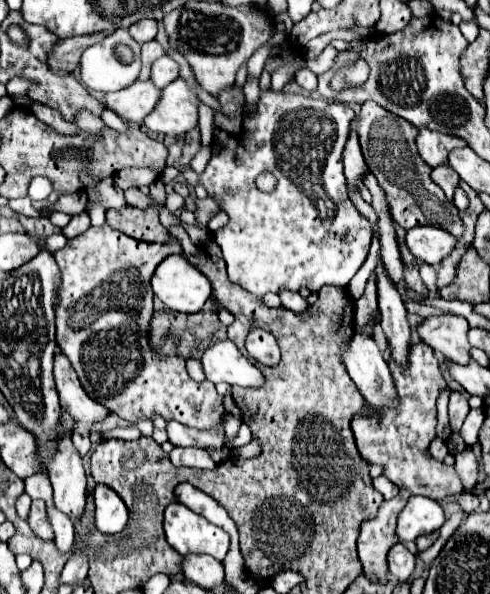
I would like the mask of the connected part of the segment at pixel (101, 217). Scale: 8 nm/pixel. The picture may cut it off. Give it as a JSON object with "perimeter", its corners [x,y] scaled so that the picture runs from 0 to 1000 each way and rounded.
{"perimeter":[[[190,342],[186,348],[182,348],[182,365],[186,365],[186,379],[210,379],[214,375],[214,348],[210,345],[202,345],[202,342]]]}

